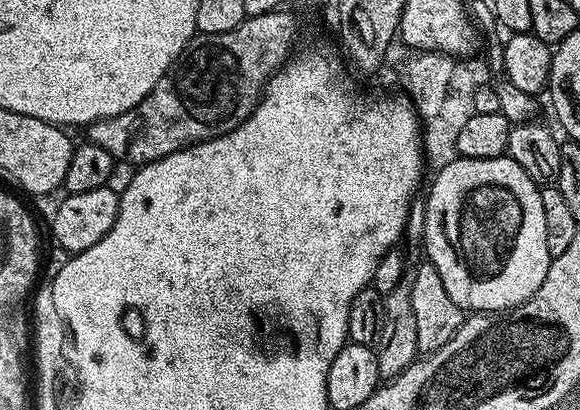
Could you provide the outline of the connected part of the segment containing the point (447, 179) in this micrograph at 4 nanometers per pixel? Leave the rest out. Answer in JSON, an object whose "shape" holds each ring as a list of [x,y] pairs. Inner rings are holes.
{"shape":[[[508,155],[496,159],[468,159],[457,156],[454,162],[435,172],[432,178],[434,182],[430,185],[430,194],[424,197],[426,218],[420,237],[423,242],[426,241],[425,260],[432,267],[436,267],[436,271],[440,271],[440,279],[444,282],[452,303],[470,313],[491,313],[501,309],[514,309],[528,300],[538,290],[540,283],[544,283],[544,275],[548,275],[552,260],[548,255],[548,231],[544,231],[544,203],[540,186],[530,178],[528,171],[524,171],[524,167],[520,167],[520,163],[516,163]]]}

